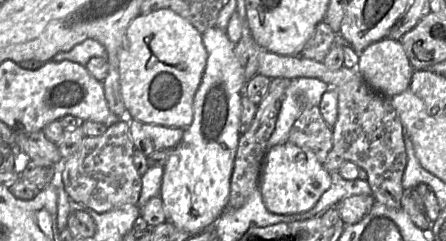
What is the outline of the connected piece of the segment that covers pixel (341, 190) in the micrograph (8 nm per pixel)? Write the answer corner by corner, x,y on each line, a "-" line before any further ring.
338,172
330,174
331,185
323,193
318,202
310,209
309,219
330,207
335,207
341,200
354,195
372,195
372,190
367,181
360,179
345,180

